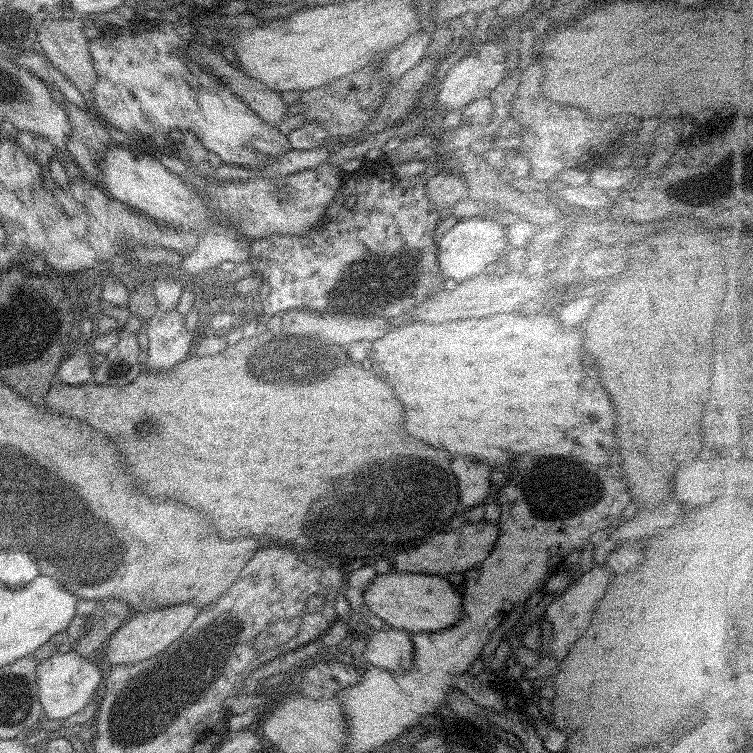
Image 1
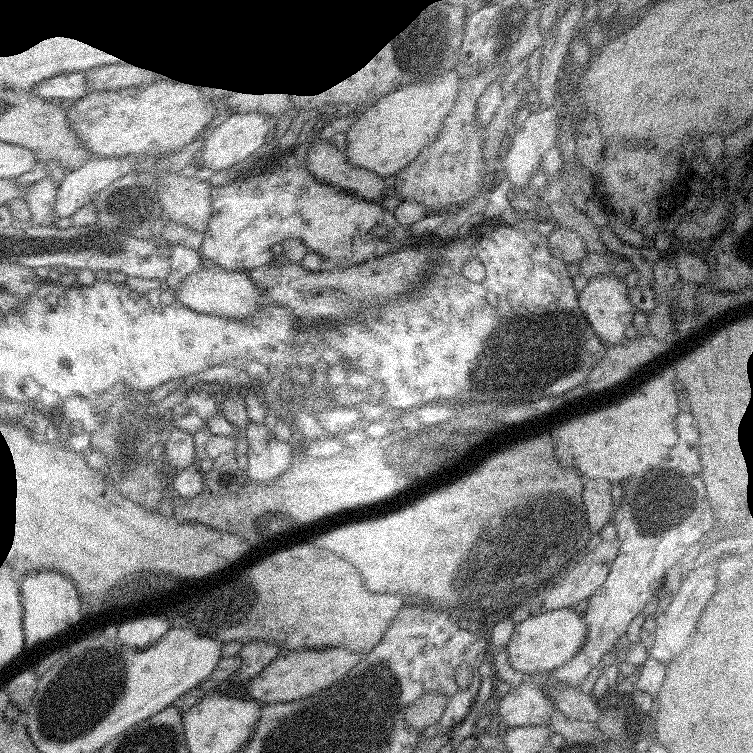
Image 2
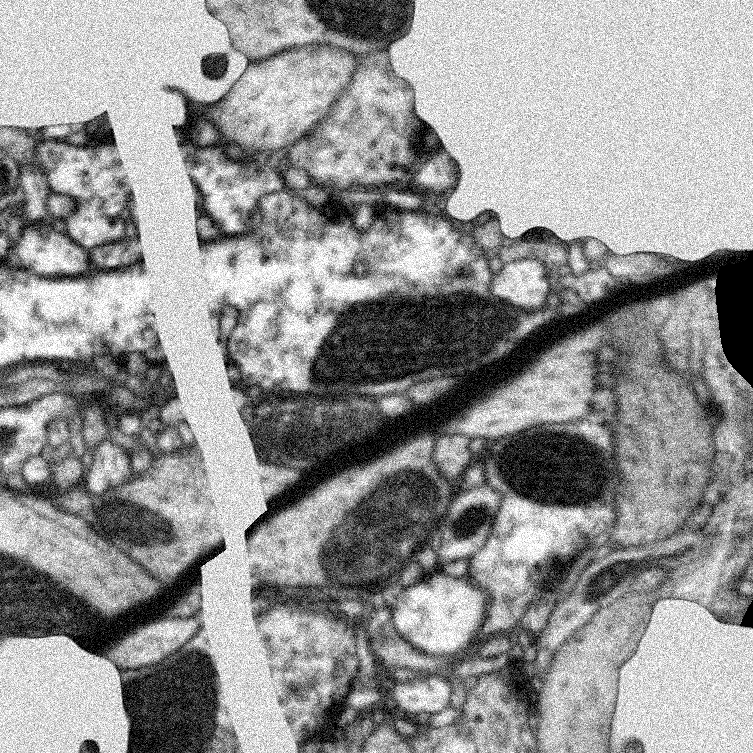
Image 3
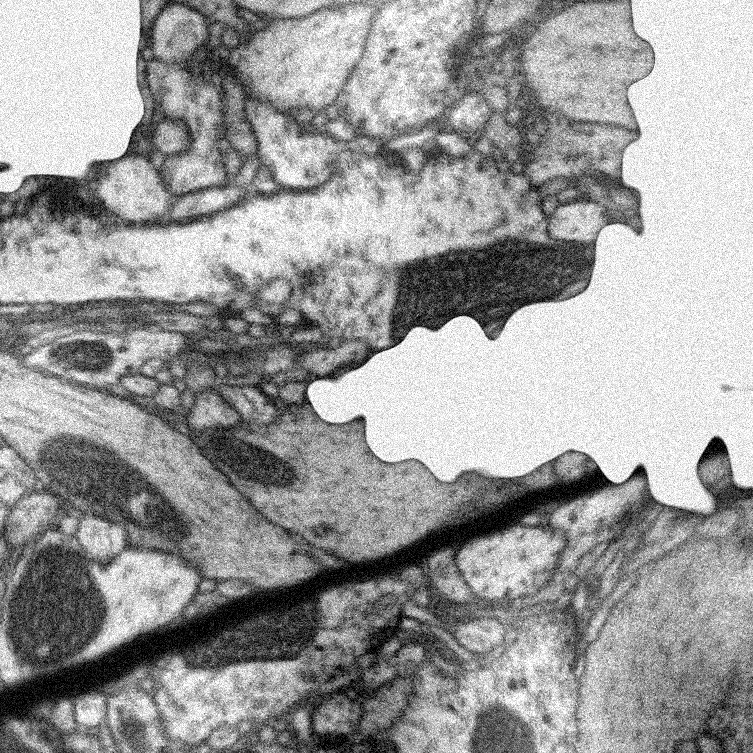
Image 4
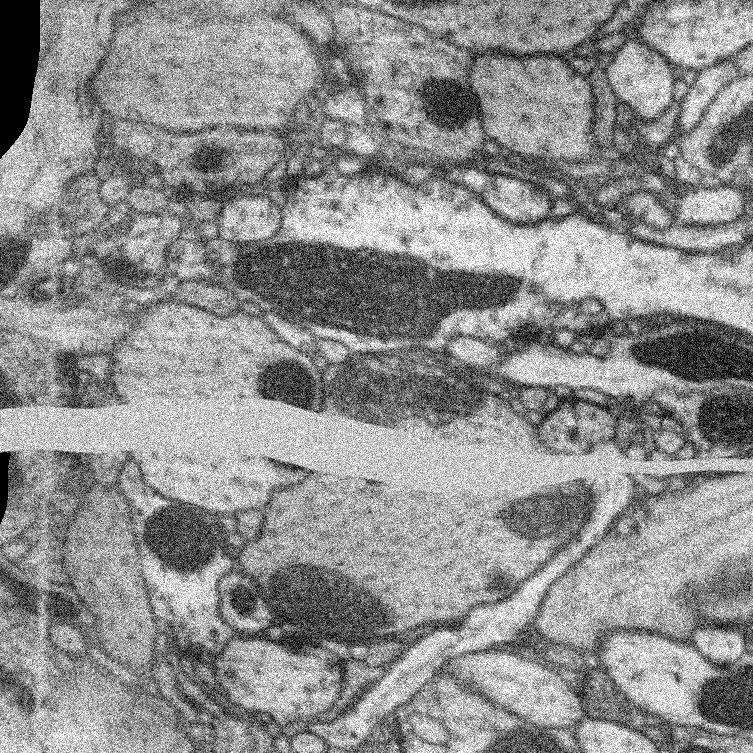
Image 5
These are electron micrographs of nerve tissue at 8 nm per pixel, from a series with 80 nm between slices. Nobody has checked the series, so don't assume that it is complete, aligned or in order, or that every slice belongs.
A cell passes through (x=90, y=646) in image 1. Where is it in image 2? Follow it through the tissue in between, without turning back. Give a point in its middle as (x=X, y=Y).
(x=254, y=656)

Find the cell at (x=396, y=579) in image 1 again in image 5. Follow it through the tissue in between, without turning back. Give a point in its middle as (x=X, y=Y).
(x=295, y=682)

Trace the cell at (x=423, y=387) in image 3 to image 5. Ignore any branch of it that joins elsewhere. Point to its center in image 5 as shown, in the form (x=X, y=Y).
(x=300, y=338)

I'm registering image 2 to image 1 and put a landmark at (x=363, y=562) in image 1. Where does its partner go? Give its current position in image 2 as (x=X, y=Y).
(x=499, y=615)

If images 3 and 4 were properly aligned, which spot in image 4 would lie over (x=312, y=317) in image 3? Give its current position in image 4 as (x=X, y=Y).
(x=390, y=277)

